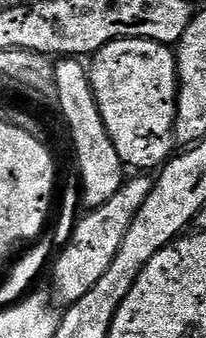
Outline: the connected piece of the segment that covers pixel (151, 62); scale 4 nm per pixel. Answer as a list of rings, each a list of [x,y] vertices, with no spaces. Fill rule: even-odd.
[[[137,38],[136,40],[116,40],[112,44],[104,44],[104,48],[97,50],[89,59],[88,73],[90,75],[90,87],[94,93],[94,99],[100,108],[102,123],[104,124],[104,128],[108,128],[108,136],[112,140],[112,144],[116,148],[116,152],[120,156],[122,163],[127,167],[135,166],[136,169],[134,170],[138,172],[154,172],[165,166],[176,150],[174,121],[176,120],[176,108],[178,107],[178,59],[175,51],[171,47],[160,44],[156,40],[144,40],[143,38]]]

